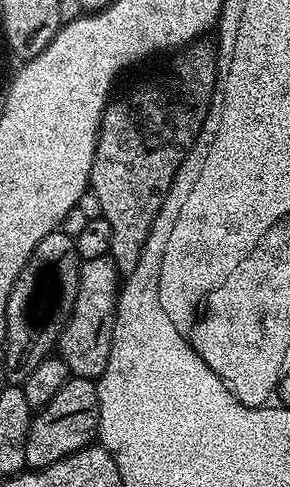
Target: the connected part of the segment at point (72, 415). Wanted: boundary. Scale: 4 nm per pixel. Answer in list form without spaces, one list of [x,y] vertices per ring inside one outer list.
[[[68,378],[49,406],[32,418],[25,441],[28,468],[48,467],[81,449],[92,446],[99,429],[99,389],[90,379]]]

